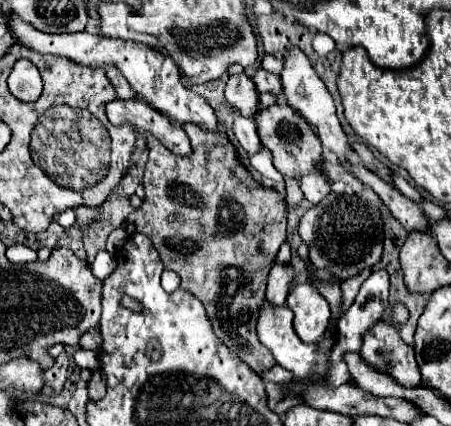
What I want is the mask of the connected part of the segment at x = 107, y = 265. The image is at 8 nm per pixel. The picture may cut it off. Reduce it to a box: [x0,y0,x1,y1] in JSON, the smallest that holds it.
[91,251,115,281]

